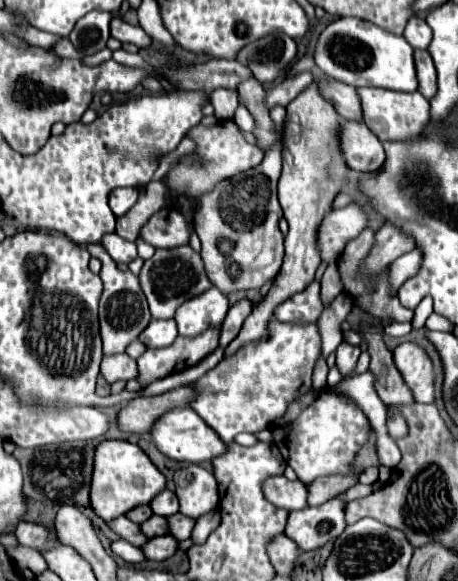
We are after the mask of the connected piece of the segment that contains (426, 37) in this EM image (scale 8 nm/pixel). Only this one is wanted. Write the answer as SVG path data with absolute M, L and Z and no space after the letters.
M411 17L407 27L405 27L405 31L403 31L403 37L409 41L409 45L413 49L427 49L433 35L431 35L431 29L429 29L425 19Z

